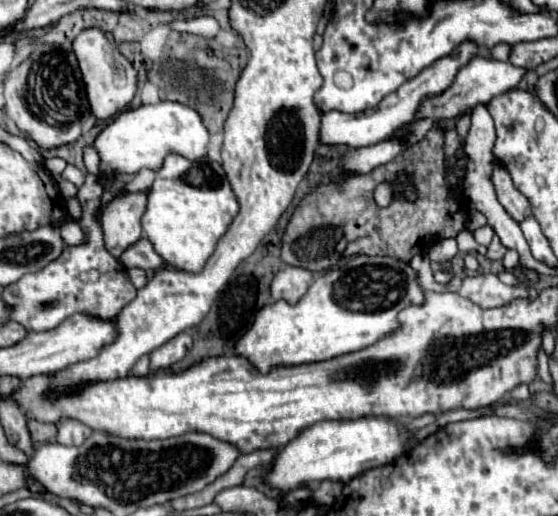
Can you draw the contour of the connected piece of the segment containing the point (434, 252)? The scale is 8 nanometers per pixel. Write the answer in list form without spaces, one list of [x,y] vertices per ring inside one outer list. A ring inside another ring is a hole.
[[[443,238],[439,242],[435,242],[431,248],[429,248],[429,258],[431,260],[443,260],[443,266],[449,268],[449,260],[457,254],[457,242],[455,238]]]

